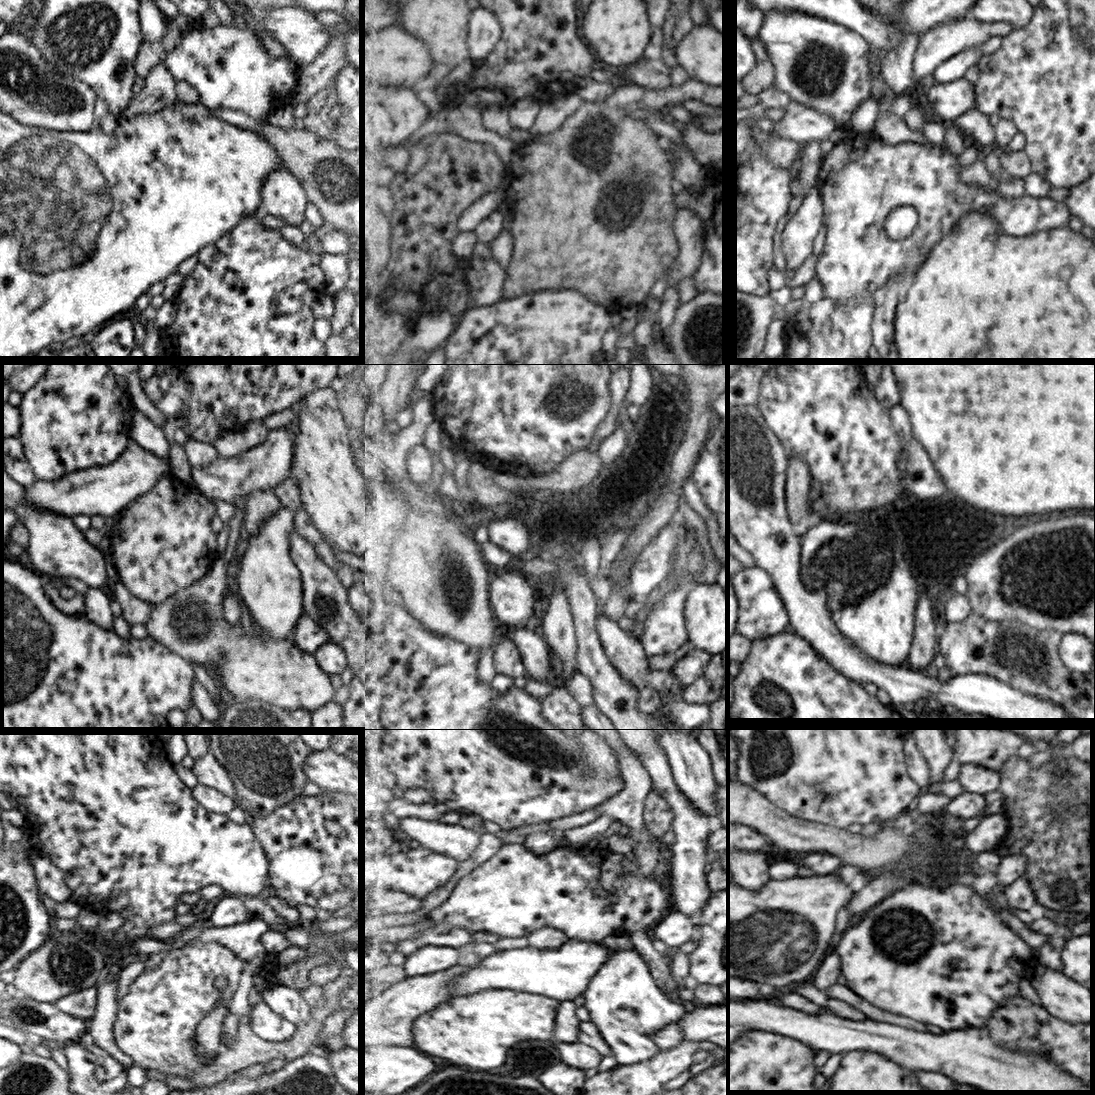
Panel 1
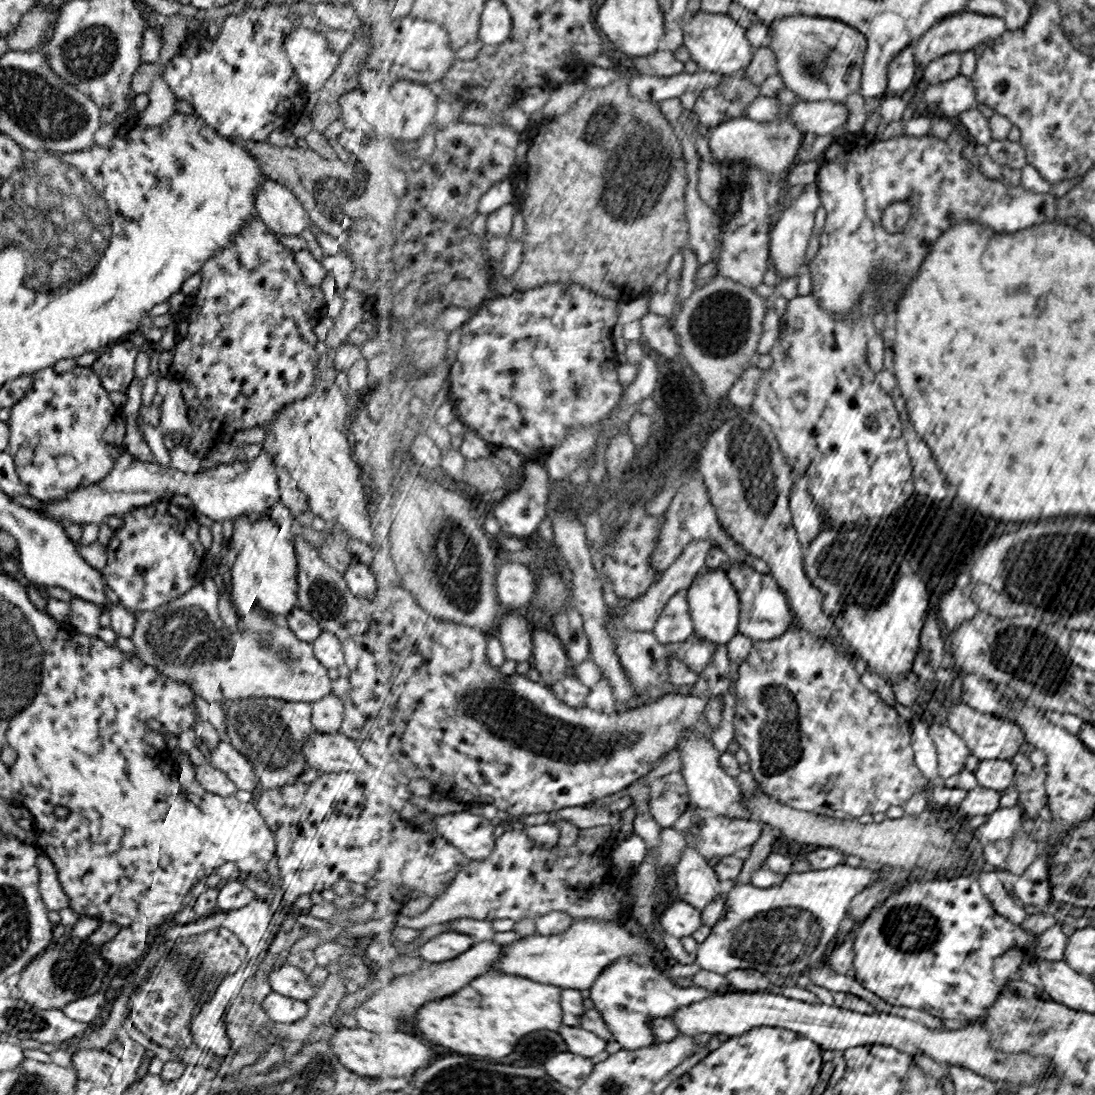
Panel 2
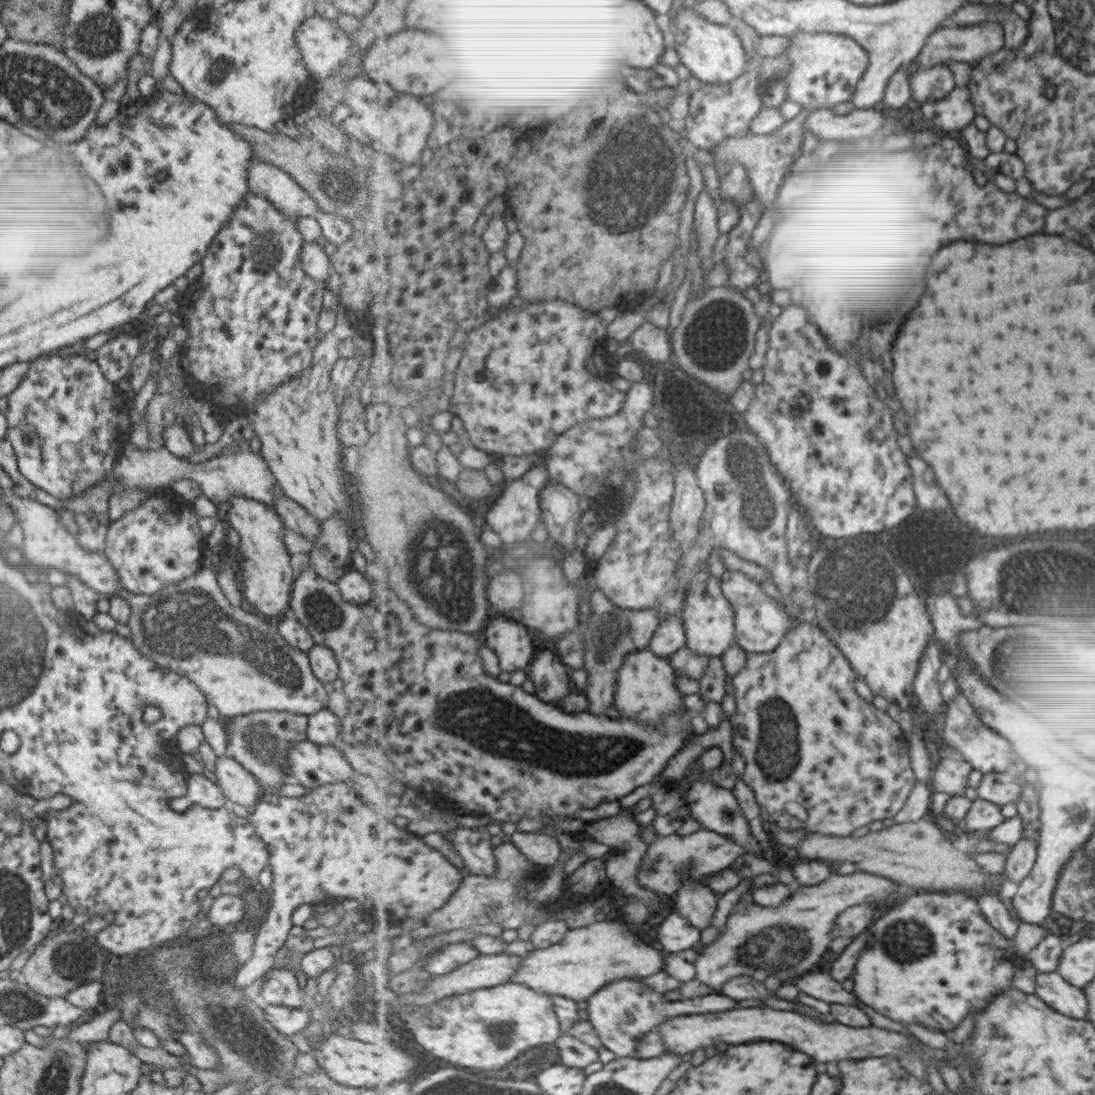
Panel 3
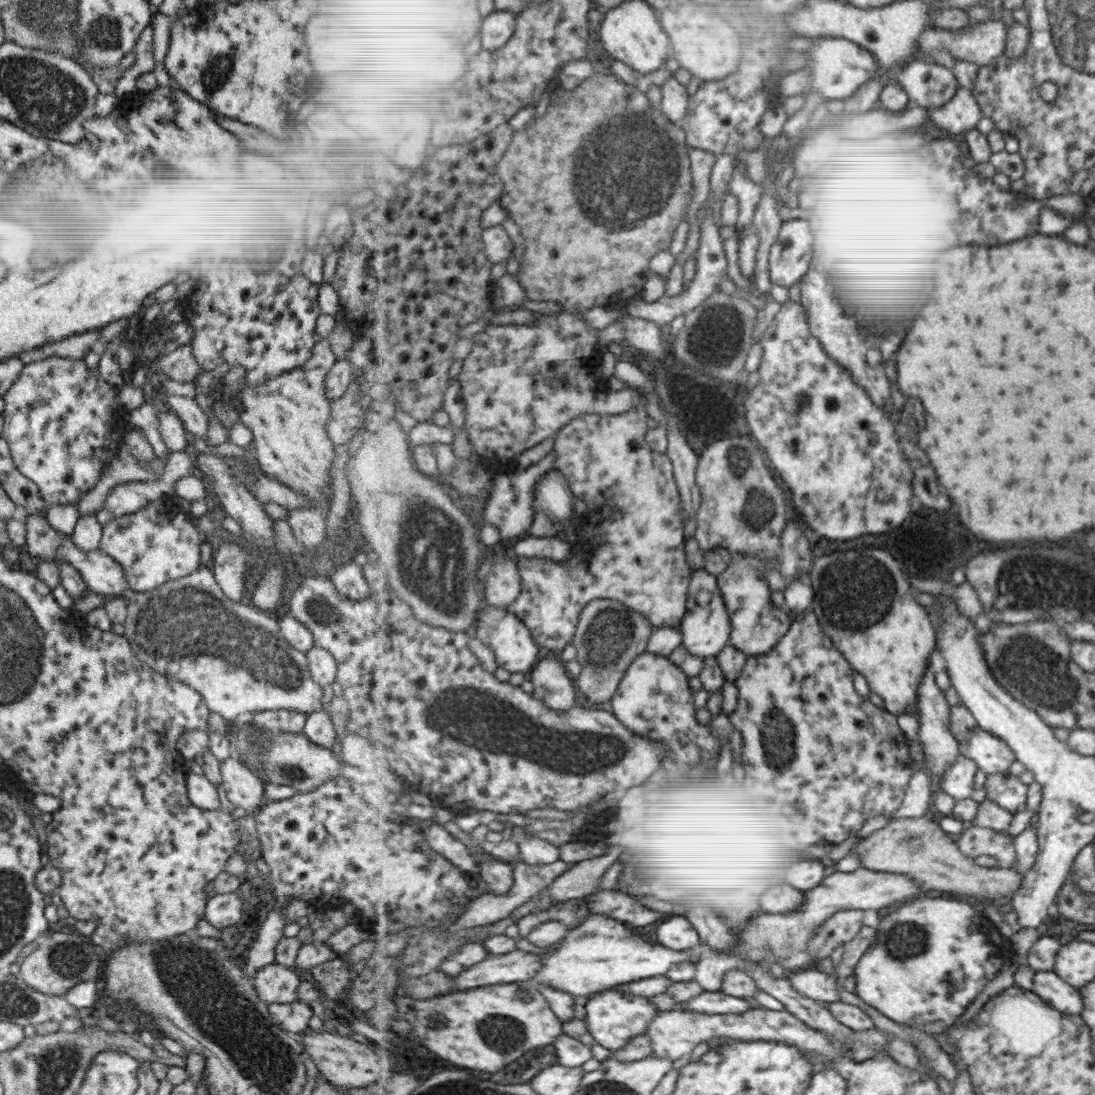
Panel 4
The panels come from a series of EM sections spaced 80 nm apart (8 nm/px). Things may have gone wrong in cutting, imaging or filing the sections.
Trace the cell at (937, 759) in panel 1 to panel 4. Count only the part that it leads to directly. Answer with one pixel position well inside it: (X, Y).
(960, 782)

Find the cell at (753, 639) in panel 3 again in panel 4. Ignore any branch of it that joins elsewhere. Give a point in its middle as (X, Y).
(759, 626)

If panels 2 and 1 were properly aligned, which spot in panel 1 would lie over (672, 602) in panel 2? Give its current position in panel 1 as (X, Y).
(664, 613)

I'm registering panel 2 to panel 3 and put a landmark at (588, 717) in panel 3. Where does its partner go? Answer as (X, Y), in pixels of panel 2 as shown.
(591, 705)

